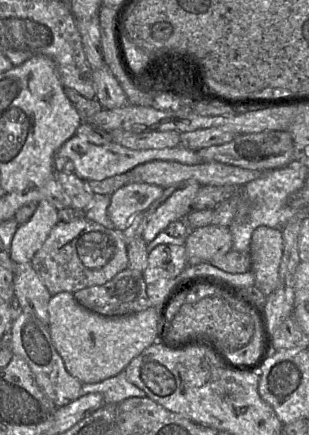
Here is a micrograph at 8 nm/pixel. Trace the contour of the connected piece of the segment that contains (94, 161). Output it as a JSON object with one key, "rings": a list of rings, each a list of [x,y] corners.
{"rings":[[[77,133],[59,148],[57,155],[68,157],[74,163],[75,173],[84,181],[101,181],[126,173],[138,165],[151,161],[169,161],[186,165],[204,163],[196,152],[181,146],[165,149],[132,150],[113,141],[104,145],[95,145],[86,139],[81,139]]]}

